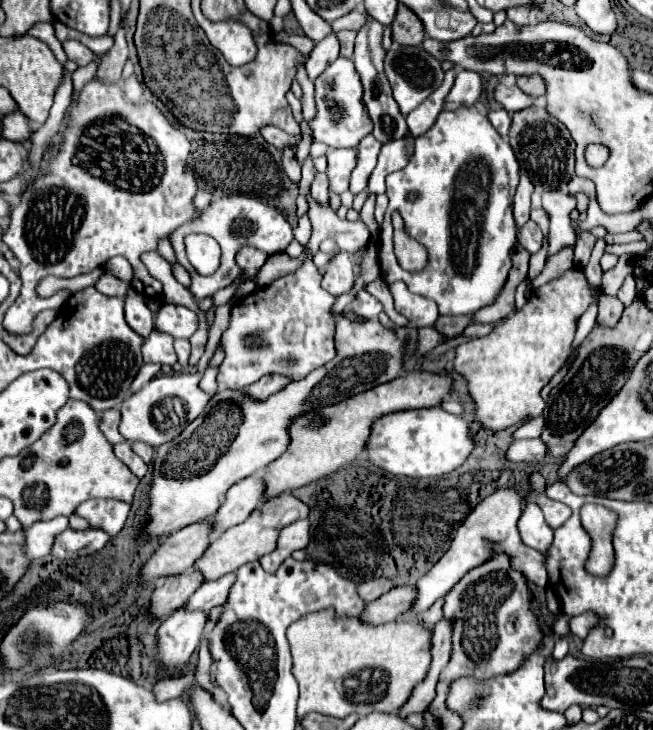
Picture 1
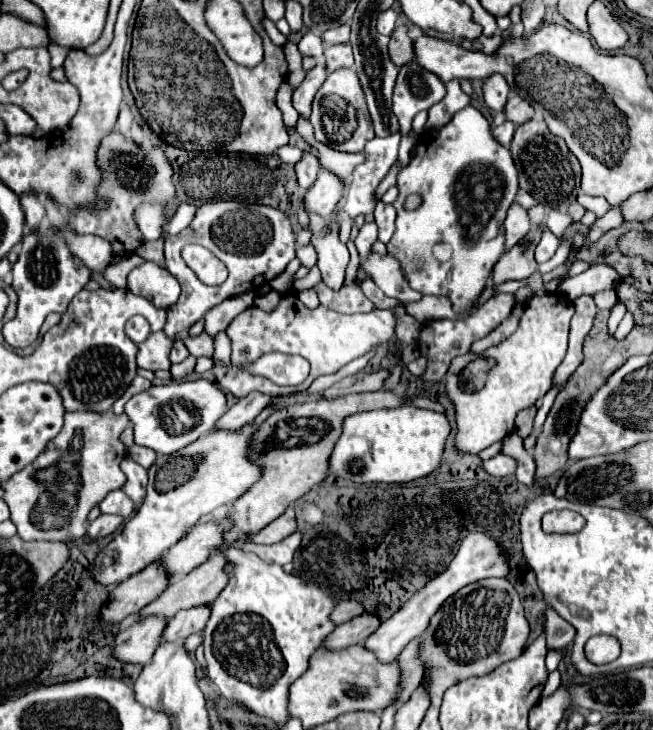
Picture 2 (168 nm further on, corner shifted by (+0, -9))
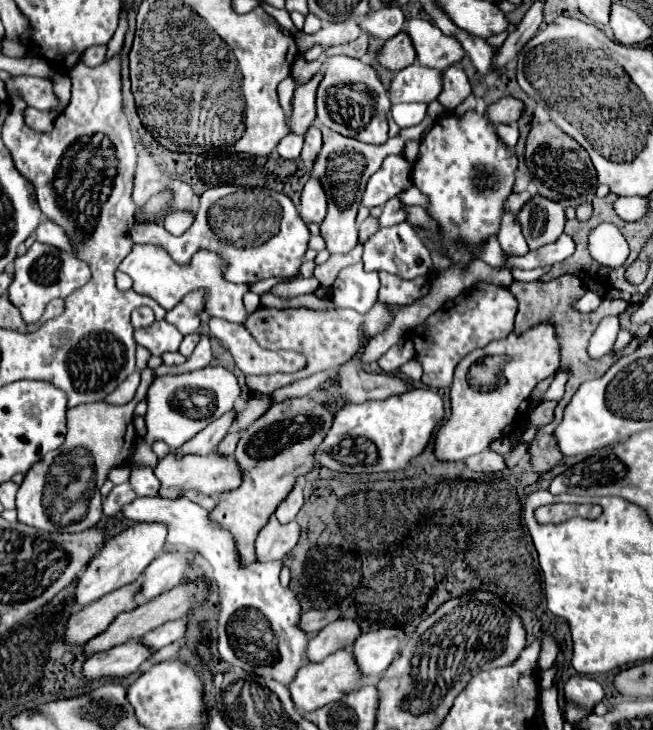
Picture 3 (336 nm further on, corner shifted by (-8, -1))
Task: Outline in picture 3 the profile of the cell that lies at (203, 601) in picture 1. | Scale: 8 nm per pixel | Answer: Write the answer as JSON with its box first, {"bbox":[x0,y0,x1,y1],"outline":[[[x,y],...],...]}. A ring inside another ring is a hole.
{"bbox":[142,617,188,649],"outline":[[[180,617],[180,619],[176,619],[176,621],[168,621],[168,623],[156,627],[154,631],[146,633],[142,641],[144,641],[148,647],[160,649],[160,647],[164,647],[164,645],[170,645],[170,643],[182,639],[182,637],[186,635],[186,625],[188,625],[188,617]]]}

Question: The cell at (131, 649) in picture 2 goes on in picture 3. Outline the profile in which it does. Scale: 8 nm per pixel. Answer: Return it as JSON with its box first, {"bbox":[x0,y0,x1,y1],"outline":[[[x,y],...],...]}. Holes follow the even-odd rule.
{"bbox":[84,639,154,679],"outline":[[[142,639],[126,641],[124,645],[114,645],[104,653],[92,655],[84,663],[86,679],[100,679],[100,677],[126,677],[140,669],[154,655],[154,649],[148,649]]]}

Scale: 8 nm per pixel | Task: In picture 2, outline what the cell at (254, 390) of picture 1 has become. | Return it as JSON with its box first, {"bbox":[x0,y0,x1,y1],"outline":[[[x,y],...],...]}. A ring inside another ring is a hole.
{"bbox":[214,393,270,431],"outline":[[[250,393],[248,397],[240,399],[236,405],[232,405],[224,417],[216,423],[214,429],[224,429],[224,431],[236,431],[248,423],[254,421],[254,417],[268,405],[270,397],[264,397],[262,393]]]}

